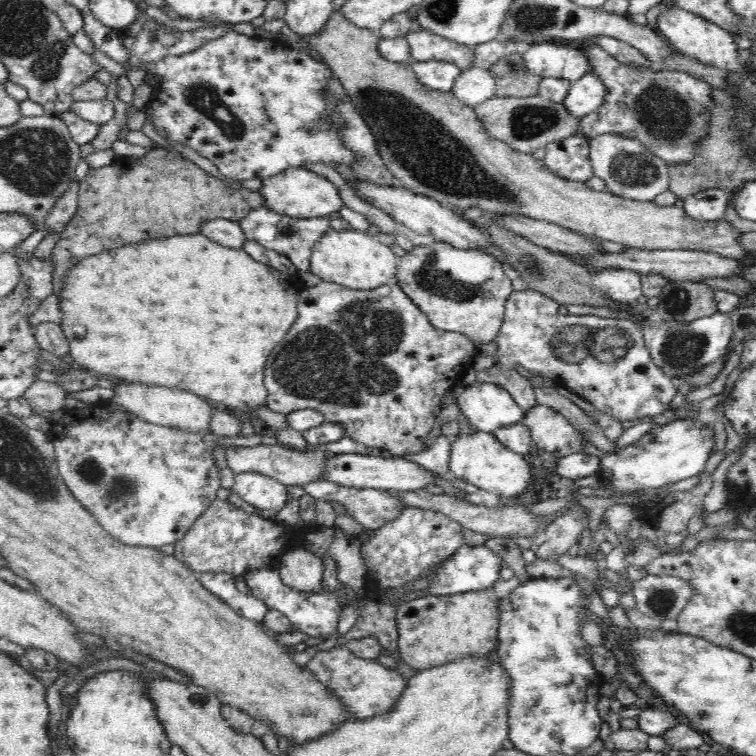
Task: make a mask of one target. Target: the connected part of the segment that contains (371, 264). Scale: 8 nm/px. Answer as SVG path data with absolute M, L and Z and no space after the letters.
M352 228L346 231L330 229L313 246L310 257L312 274L329 284L335 283L354 290L396 285L397 261L390 247L378 241L376 236Z

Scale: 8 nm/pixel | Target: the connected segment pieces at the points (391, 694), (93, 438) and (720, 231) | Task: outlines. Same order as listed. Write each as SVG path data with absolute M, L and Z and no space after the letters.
M345 644L327 651L318 651L305 667L314 673L316 680L341 700L349 716L358 720L388 712L407 685L407 680L396 669L385 668L376 660L358 658Z
M84 410L86 414L78 414L79 424L70 425L64 430L64 440L56 440L54 443L55 455L57 458L57 468L59 468L62 479L66 482L66 487L76 496L76 500L90 512L91 516L100 524L100 527L107 530L114 539L120 540L123 544L131 547L150 547L160 549L167 544L176 544L182 540L183 536L194 526L194 522L206 512L206 508L217 499L217 492L221 488L220 469L214 465L212 450L221 445L216 442L216 434L210 430L202 432L184 432L180 428L162 426L144 422L135 414L124 414L124 411L116 410L116 426L94 426L94 422L100 422L92 416L92 410Z
M335 11L322 32L307 37L304 42L320 53L322 60L342 83L346 96L378 141L379 161L387 166L397 184L451 208L478 207L500 215L524 215L536 220L547 220L583 235L618 242L630 248L698 249L738 260L751 254L739 242L739 236L744 232L723 218L714 222L694 220L682 207L662 207L653 202L630 200L611 192L595 191L583 182L555 175L541 157L536 159L532 155L516 152L502 140L490 137L474 109L460 102L452 91L440 92L424 86L418 81L410 63L385 60L379 52L380 40L377 33L355 26L342 13Z

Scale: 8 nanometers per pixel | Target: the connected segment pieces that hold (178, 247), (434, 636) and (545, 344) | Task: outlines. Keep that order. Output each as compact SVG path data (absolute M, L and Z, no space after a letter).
M198 232L196 234L189 235L174 235L166 238L152 240L152 242L148 242L148 240L143 240L142 244L134 244L130 243L118 248L108 249L98 253L97 255L85 256L85 259L82 259L80 262L77 262L66 274L66 280L64 280L64 286L61 290L59 296L61 296L61 300L58 302L59 310L62 312L62 322L61 329L64 331L66 338L69 342L69 355L72 357L74 362L74 366L80 366L84 370L86 369L88 372L92 372L93 374L106 376L107 378L112 379L113 381L121 381L121 382L138 382L140 384L157 384L158 386L166 386L166 387L176 387L185 391L193 392L198 396L201 396L205 401L210 402L221 402L226 405L227 410L236 409L237 411L245 412L249 414L250 418L252 418L253 422L260 423L260 419L258 416L253 413L252 408L256 408L258 406L266 405L267 406L267 396L268 391L264 384L265 374L262 374L262 370L264 370L264 364L266 364L266 358L268 358L268 354L270 354L270 350L286 336L286 332L290 330L290 326L294 324L296 318L298 318L298 309L297 304L299 301L299 293L301 293L307 286L302 282L302 280L297 275L290 275L275 268L272 268L266 264L262 264L257 260L254 260L243 248L232 248L228 246L224 246L223 244L214 242L209 238L206 238L202 233Z
M492 588L448 595L425 595L397 606L399 660L425 671L468 656L486 656L497 648L501 611Z
M527 288L510 294L505 304L501 330L495 336L495 341L498 349L494 355L494 365L498 368L525 368L533 374L551 378L620 422L644 416L653 417L664 412L678 392L670 377L654 364L643 332L636 323L595 315L561 315L558 313L558 304L536 290Z

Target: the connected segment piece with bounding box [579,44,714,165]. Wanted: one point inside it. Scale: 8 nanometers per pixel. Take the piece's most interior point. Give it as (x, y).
(668, 111)

